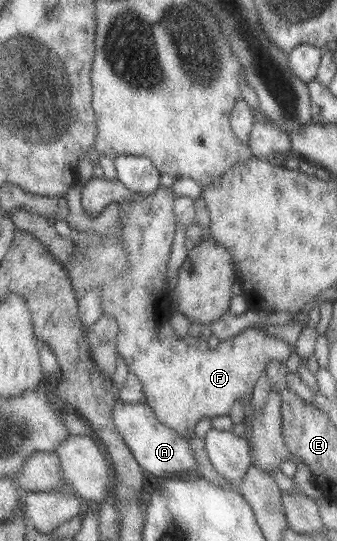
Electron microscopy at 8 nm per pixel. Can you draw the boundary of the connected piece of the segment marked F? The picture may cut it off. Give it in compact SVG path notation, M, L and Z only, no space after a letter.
M159 185L151 194L137 194L132 200L119 203L118 236L98 238L94 245L74 252L63 269L69 276L76 298L88 291L98 291L102 314L112 317L117 323L116 351L124 359L127 373L134 375L141 383L142 400L154 412L158 422L181 436L190 437L196 422L202 417L227 416L236 400L245 398L250 401L252 388L260 373L265 371L270 361L284 362L290 355L290 347L280 338L263 333L258 327L246 328L233 338L218 342L215 349L208 348L204 339L180 338L172 331L168 325L172 307L168 299L170 291L165 287L165 275L175 227L172 212L174 198L170 187Z

